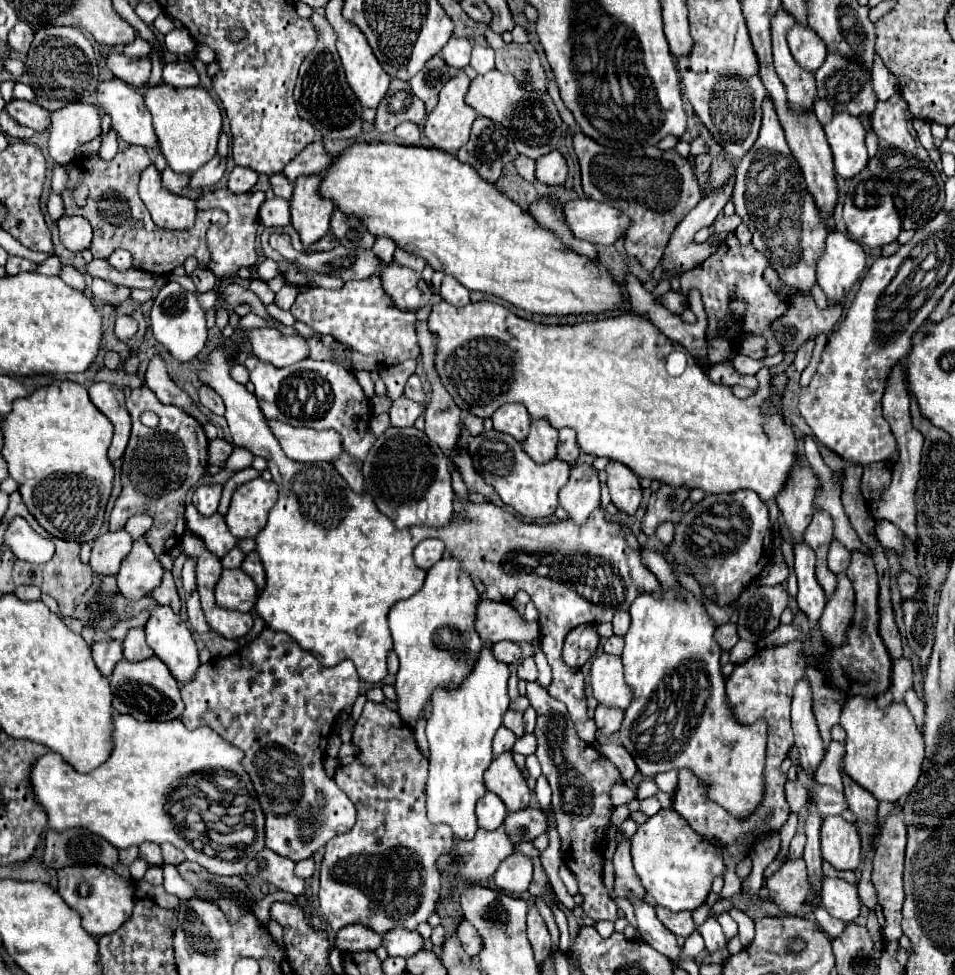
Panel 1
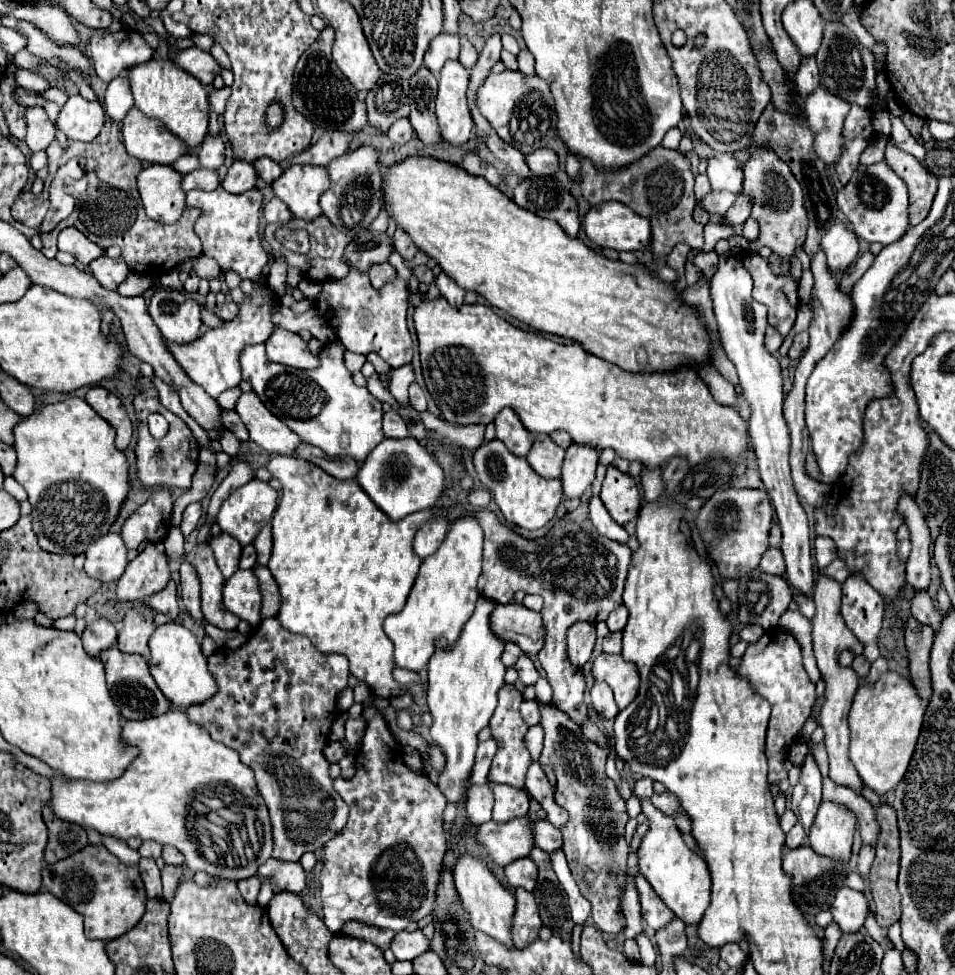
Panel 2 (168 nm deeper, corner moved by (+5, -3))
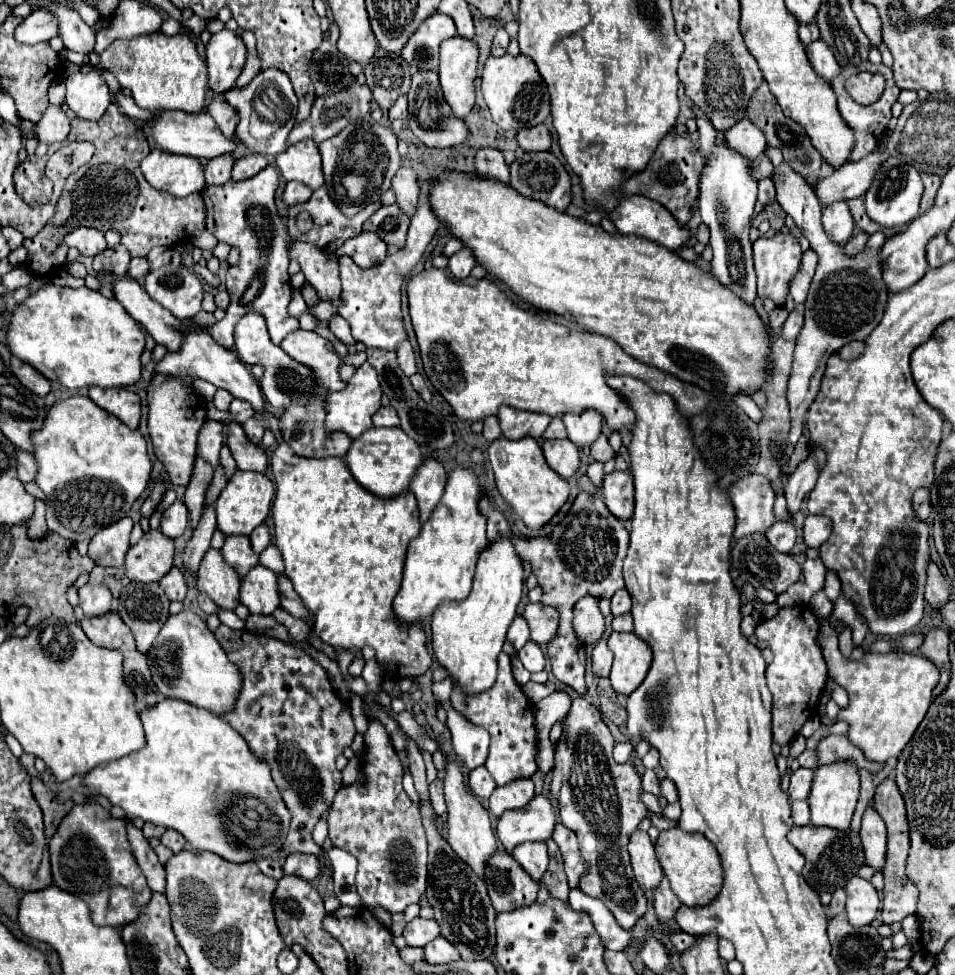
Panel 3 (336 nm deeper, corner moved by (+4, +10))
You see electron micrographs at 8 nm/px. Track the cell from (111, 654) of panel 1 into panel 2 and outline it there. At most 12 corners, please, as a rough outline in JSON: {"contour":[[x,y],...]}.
{"contour":[[92,619],[82,633],[86,653],[96,657],[116,647],[116,627]]}

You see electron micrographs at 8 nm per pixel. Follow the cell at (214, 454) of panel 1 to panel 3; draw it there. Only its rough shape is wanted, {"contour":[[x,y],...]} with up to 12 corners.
{"contour":[[197,456],[185,504],[191,528],[201,518],[213,466]]}

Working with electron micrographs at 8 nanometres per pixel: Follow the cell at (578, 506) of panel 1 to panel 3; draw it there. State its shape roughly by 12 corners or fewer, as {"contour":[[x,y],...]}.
{"contour":[[597,410],[563,414],[567,438],[579,450],[589,448],[601,434]]}

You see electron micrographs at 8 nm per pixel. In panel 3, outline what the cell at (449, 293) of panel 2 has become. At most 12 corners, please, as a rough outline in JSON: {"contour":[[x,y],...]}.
{"contour":[[461,248],[449,258],[449,270],[465,280],[475,264],[475,254]]}

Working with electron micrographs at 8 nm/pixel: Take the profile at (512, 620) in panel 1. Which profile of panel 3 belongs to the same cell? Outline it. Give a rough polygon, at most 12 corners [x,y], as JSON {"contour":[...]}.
{"contour":[[541,602],[527,604],[523,616],[531,640],[545,646],[555,638],[559,614]]}

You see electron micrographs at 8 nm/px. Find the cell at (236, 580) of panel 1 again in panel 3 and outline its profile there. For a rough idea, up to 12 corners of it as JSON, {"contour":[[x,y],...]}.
{"contour":[[253,568],[241,580],[241,604],[271,616],[281,606],[277,574]]}

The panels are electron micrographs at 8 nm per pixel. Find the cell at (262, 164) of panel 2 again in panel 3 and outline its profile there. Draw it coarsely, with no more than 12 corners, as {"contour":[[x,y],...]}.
{"contour":[[277,68],[225,92],[235,134],[277,156],[297,116],[297,96]]}

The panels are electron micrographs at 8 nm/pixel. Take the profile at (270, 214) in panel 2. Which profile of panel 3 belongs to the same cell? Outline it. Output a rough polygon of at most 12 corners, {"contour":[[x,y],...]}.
{"contour":[[287,182],[283,202],[305,204],[313,190],[301,182]]}

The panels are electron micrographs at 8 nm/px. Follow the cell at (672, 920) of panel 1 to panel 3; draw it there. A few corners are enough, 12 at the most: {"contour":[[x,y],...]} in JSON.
{"contour":[[647,832],[631,834],[629,856],[637,882],[655,890],[663,870]]}

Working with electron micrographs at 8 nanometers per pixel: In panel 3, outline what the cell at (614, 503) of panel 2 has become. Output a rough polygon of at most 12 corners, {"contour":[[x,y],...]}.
{"contour":[[629,472],[603,478],[603,502],[619,518],[633,516]]}

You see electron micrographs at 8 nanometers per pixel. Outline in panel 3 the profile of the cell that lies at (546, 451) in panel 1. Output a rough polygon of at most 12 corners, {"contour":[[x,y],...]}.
{"contour":[[571,440],[541,442],[547,464],[565,480],[581,452]]}

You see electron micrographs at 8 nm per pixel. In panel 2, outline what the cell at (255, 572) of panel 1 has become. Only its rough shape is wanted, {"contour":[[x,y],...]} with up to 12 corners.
{"contour":[[260,563],[252,571],[262,593],[262,619],[278,611],[278,587]]}

